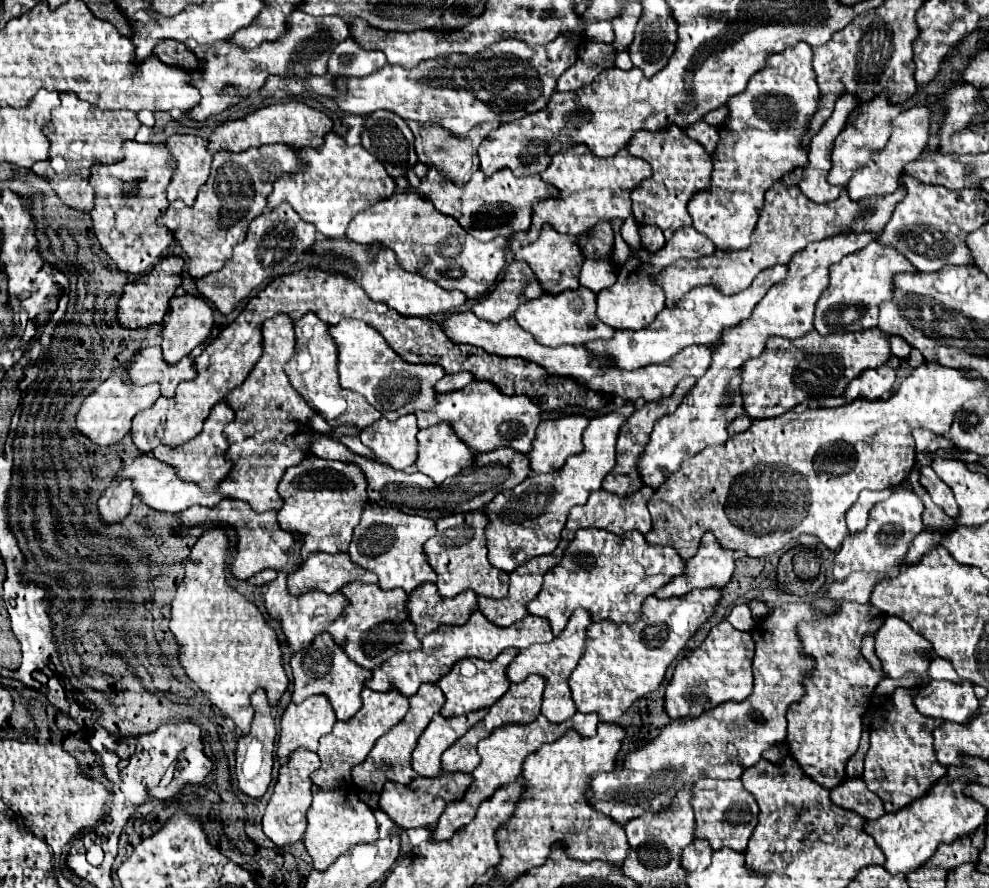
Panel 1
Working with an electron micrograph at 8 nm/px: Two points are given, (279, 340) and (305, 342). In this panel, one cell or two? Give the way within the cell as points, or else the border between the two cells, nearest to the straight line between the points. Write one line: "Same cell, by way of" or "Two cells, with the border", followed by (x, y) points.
Two cells, with the border (293, 321), (295, 354), (290, 358), (289, 362), (286, 362), (285, 371), (292, 388), (304, 397), (304, 400), (315, 410), (316, 414)

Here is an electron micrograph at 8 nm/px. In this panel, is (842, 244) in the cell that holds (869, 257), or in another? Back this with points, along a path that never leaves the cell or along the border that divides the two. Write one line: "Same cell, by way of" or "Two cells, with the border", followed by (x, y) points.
Two cells, with the border (829, 282), (829, 269), (832, 264), (839, 262), (844, 256), (849, 256), (854, 252), (863, 250), (870, 242), (876, 241)

